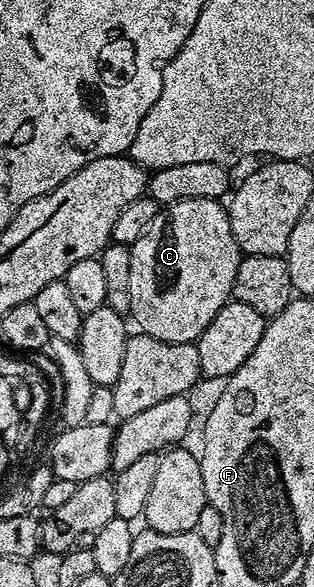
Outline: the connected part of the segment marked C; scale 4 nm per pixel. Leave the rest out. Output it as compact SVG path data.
M177 200L174 204L161 207L157 211L154 222L150 222L148 229L130 245L130 251L132 257L130 258L130 306L128 312L136 319L136 324L140 327L137 329L145 336L153 336L162 342L170 342L171 344L191 344L199 340L201 334L206 330L206 326L218 314L218 310L222 310L222 306L228 303L232 294L234 274L238 274L238 266L242 259L238 242L230 230L225 205L220 200Z

